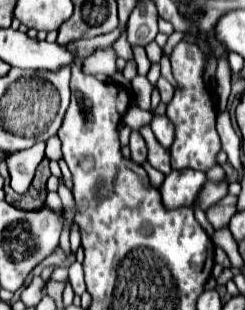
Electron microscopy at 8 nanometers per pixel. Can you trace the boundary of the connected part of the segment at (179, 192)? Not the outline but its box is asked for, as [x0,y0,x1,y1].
[159,169,212,237]

